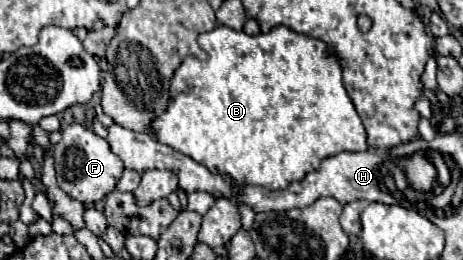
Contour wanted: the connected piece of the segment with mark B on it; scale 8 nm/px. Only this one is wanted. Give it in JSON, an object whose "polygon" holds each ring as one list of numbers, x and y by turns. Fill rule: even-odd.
{"polygon":[[218,26,212,32,204,32,198,36,198,44,200,48,208,54,206,60,198,60,198,58,184,58,184,62,180,64,180,68,174,72,172,78,172,100,168,104,168,110,156,118,152,122,152,128,156,130,156,140,160,144,168,144,174,150,190,156,192,160,204,164,212,174,228,174,232,180,242,182,242,184,252,184,252,186,266,186,270,190,286,190,294,180,302,180,308,172,314,172,320,166,320,160,340,154,340,152,360,152,360,150,368,150,368,142,366,142,366,130,362,126,360,116,354,110,352,100,348,98,344,86,342,86,342,66,340,66,340,58,336,54,330,52,330,48,318,40,318,38,308,38,304,34,296,34,286,26,276,26,266,34,256,34,256,36,248,36,244,32,232,30,228,26]]}

